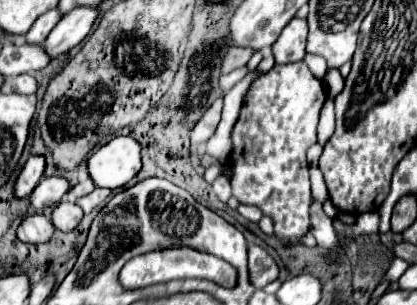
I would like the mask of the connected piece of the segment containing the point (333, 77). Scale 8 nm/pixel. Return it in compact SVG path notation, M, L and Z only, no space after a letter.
M338 70L334 72L326 72L326 78L324 78L324 86L326 86L326 92L330 98L336 98L342 90L344 90L344 78L340 76Z

